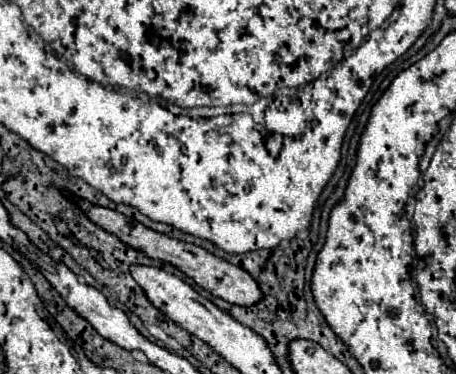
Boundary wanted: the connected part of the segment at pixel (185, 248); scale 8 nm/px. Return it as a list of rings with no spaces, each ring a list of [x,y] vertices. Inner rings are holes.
[[[77,200],[77,204],[81,206],[81,210],[97,226],[105,228],[107,232],[113,232],[125,244],[145,252],[149,258],[163,260],[163,262],[169,262],[169,264],[177,266],[181,272],[185,272],[189,278],[193,278],[201,288],[209,290],[213,296],[219,296],[219,298],[223,298],[223,300],[227,300],[231,304],[239,304],[239,306],[245,306],[245,308],[251,308],[251,304],[259,304],[259,300],[263,300],[263,292],[261,292],[259,284],[255,284],[255,280],[253,280],[253,276],[249,272],[243,272],[243,268],[239,268],[239,266],[227,264],[225,260],[213,256],[205,248],[189,244],[189,242],[181,242],[181,240],[175,240],[175,238],[169,238],[169,236],[163,236],[163,234],[153,232],[153,230],[149,230],[149,228],[145,228],[141,224],[127,224],[127,216],[123,216],[123,214],[119,214],[115,210],[93,206],[93,204],[85,202],[85,200]]]

